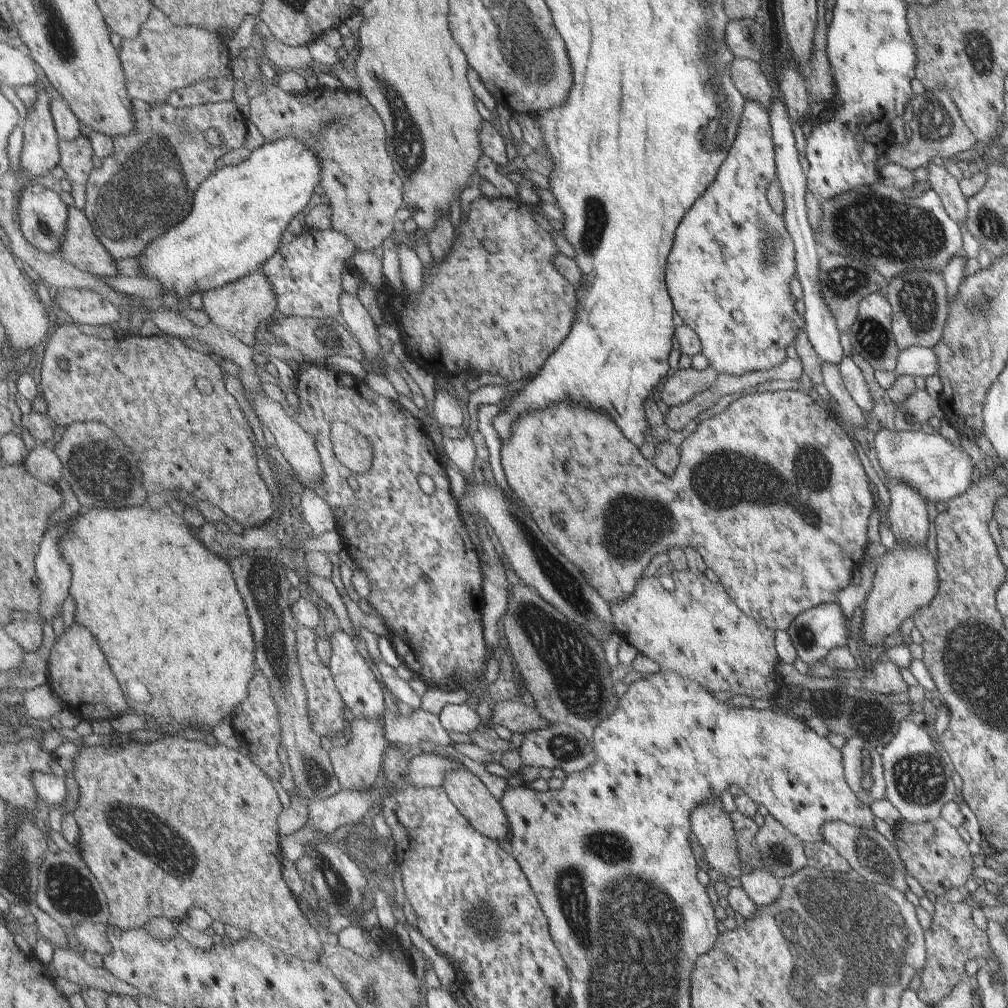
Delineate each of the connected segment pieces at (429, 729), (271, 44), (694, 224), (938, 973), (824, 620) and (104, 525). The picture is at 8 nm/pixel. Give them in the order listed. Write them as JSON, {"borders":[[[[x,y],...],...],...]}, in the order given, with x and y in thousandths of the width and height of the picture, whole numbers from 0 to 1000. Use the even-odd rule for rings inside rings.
{"borders":[[[[385,695],[380,708],[379,729],[386,738],[414,739],[419,735],[434,737],[437,740],[449,741],[451,738],[438,720],[433,708],[411,702],[406,710],[399,710]]],[[[268,39],[260,42],[263,55],[265,55],[270,65],[277,67],[289,67],[297,72],[311,71],[318,83],[326,88],[338,88],[338,81],[330,76],[330,73],[325,73],[324,67],[319,67],[312,62],[308,47],[294,46],[290,47],[280,40]]],[[[738,98],[731,135],[728,137],[724,148],[725,157],[720,157],[721,165],[717,165],[717,169],[712,169],[713,181],[709,181],[709,185],[705,185],[705,188],[701,188],[701,192],[697,192],[697,196],[693,196],[693,200],[689,200],[689,204],[686,204],[686,212],[682,212],[682,216],[678,216],[678,224],[674,224],[674,236],[670,236],[670,248],[666,248],[666,260],[662,260],[662,292],[666,292],[666,296],[670,296],[670,310],[674,312],[678,321],[691,329],[692,336],[695,337],[695,351],[701,357],[702,363],[705,363],[710,371],[731,371],[733,373],[733,371],[745,370],[749,367],[762,367],[771,361],[775,361],[781,355],[779,345],[787,343],[789,331],[798,324],[797,319],[795,319],[797,315],[787,306],[789,298],[781,288],[783,276],[787,274],[788,244],[777,221],[776,212],[769,210],[760,198],[763,184],[768,180],[771,172],[771,163],[768,161],[767,133],[762,113],[752,102]]],[[[937,889],[930,890],[926,897],[928,903],[923,908],[924,918],[918,926],[919,933],[919,958],[913,964],[910,990],[918,998],[930,996],[934,990],[941,988],[943,982],[951,976],[951,970],[955,967],[955,958],[959,952],[969,949],[983,950],[984,943],[979,937],[979,927],[967,921],[963,915],[963,903],[956,894],[941,895]]],[[[819,599],[794,608],[781,623],[781,631],[789,643],[789,649],[804,664],[807,659],[816,655],[824,643],[839,642],[842,633],[842,623],[838,619],[838,609],[834,607],[832,599]]],[[[142,500],[126,504],[126,506],[124,504],[119,506],[105,505],[96,502],[81,507],[76,514],[69,516],[66,520],[66,530],[61,532],[61,538],[59,538],[59,544],[61,544],[61,548],[63,548],[63,552],[64,552],[64,556],[70,562],[71,566],[69,590],[73,594],[75,602],[73,615],[76,615],[80,621],[86,621],[94,629],[97,639],[101,641],[102,645],[105,646],[106,653],[109,654],[110,662],[113,663],[114,671],[118,673],[119,681],[122,681],[126,696],[130,698],[130,707],[139,708],[139,710],[147,713],[150,720],[143,725],[147,728],[157,726],[155,724],[156,717],[159,717],[162,726],[175,727],[181,723],[194,722],[195,718],[213,722],[213,720],[219,720],[224,715],[234,716],[235,702],[247,694],[248,679],[256,665],[254,638],[251,635],[251,625],[249,625],[245,601],[237,589],[231,565],[226,560],[227,556],[223,557],[205,546],[195,536],[195,532],[188,526],[188,523],[182,517],[181,512],[152,508],[148,504],[142,506]]]]}

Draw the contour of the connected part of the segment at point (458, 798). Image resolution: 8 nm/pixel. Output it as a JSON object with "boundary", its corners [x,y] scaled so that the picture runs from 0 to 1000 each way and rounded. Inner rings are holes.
{"boundary":[[[458,761],[455,764],[443,766],[438,774],[439,776],[438,776],[437,780],[439,781],[439,784],[442,784],[450,799],[471,823],[483,827],[483,831],[491,831],[492,834],[496,835],[496,838],[502,840],[505,838],[505,836],[499,834],[501,829],[506,827],[506,815],[502,812],[502,807],[498,803],[498,799],[495,799],[495,796],[489,792],[472,770],[461,761]]]}

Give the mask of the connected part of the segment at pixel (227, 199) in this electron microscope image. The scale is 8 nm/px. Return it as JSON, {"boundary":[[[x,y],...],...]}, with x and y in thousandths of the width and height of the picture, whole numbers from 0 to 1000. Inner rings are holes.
{"boundary":[[[292,134],[270,142],[263,139],[260,146],[249,150],[245,159],[232,166],[222,165],[199,183],[187,213],[180,220],[174,221],[174,224],[166,225],[149,240],[148,247],[136,255],[143,273],[157,280],[161,292],[173,292],[177,297],[177,305],[182,307],[193,290],[201,291],[202,294],[205,289],[251,272],[277,250],[281,229],[297,210],[305,206],[313,187],[318,181],[319,158],[304,142]]]}

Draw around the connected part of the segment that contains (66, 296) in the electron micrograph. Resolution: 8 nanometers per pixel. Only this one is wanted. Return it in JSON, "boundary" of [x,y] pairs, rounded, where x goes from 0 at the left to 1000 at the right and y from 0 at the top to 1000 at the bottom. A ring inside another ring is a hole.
{"boundary":[[[61,287],[56,300],[77,322],[112,323],[120,315],[120,310],[105,295],[86,287]]]}

